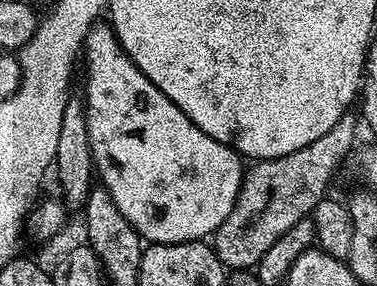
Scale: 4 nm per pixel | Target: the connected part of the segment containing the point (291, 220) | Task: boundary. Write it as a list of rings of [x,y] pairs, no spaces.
[[[346,112],[340,121],[336,123],[328,133],[319,140],[298,149],[295,153],[285,154],[284,157],[257,160],[243,174],[241,191],[238,194],[236,205],[231,213],[220,224],[212,236],[212,246],[223,266],[229,270],[249,270],[257,263],[269,246],[278,237],[282,237],[288,229],[292,228],[302,219],[313,214],[315,205],[327,194],[327,187],[344,157],[351,151],[356,139],[356,131],[360,127],[360,121],[355,112]]]

